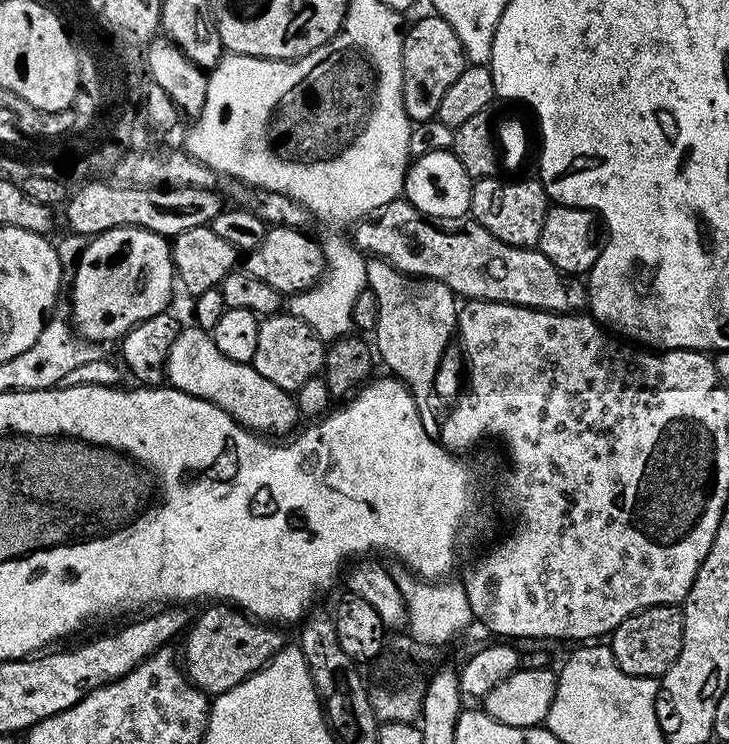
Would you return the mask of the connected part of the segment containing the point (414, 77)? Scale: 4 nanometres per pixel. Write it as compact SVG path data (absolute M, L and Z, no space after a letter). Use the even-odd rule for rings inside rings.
M435 14L427 15L404 32L402 102L406 106L408 119L413 122L435 117L446 89L457 80L458 74L462 74L466 66L462 42L458 42L458 34L454 34L450 22Z

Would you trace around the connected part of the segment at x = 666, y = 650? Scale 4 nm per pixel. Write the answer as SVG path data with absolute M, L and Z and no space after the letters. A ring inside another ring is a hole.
M670 604L650 606L643 608L641 612L630 614L630 618L626 618L626 622L619 624L610 633L610 647L614 654L614 662L622 671L631 676L662 678L666 674L666 670L670 670L670 666L674 666L674 662L678 658L678 650L682 650L683 629L683 611Z

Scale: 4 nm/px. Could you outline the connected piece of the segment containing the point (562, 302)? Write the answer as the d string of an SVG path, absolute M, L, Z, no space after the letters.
M397 198L382 206L380 211L371 212L364 219L355 221L352 230L350 239L361 252L377 260L386 261L405 276L442 282L460 298L506 302L514 306L526 306L547 312L579 313L586 304L585 293L572 292L571 286L568 285L569 277L560 272L558 266L554 266L554 262L550 262L550 258L546 258L546 254L540 252L539 247L510 246L502 242L502 238L494 238L494 234L490 234L486 226L468 216L458 218L427 216L422 214L422 210L415 208L407 198Z

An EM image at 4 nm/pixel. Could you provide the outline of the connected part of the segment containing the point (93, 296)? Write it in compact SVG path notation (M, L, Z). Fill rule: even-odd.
M115 228L101 236L89 239L82 258L74 269L76 277L72 280L72 308L70 319L79 335L88 342L119 341L138 322L154 318L154 314L165 311L172 300L174 288L174 269L172 249L163 236L145 228Z

